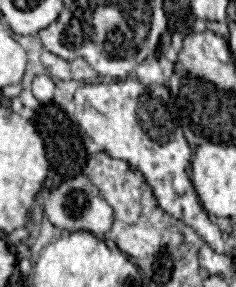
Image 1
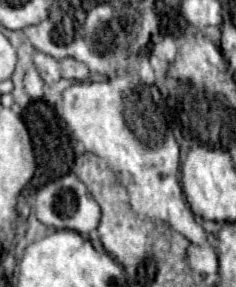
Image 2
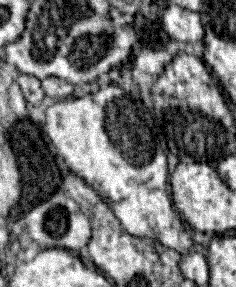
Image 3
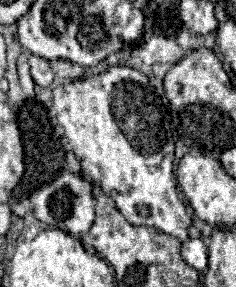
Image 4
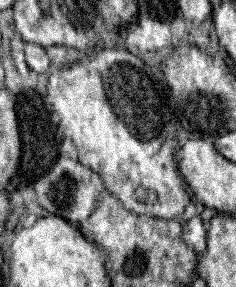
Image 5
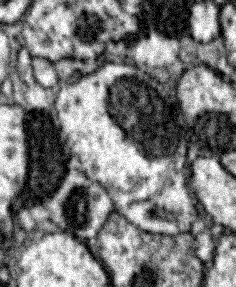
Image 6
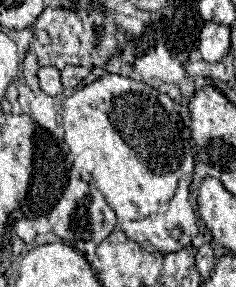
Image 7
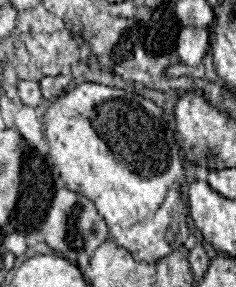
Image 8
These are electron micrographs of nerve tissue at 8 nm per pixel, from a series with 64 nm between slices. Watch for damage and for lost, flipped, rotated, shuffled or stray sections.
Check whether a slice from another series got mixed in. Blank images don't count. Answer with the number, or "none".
none

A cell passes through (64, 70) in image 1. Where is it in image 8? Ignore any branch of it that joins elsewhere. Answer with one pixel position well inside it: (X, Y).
(29, 93)

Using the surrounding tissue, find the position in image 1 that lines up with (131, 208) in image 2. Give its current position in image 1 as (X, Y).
(144, 208)

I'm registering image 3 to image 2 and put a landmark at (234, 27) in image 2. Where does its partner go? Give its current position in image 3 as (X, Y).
(216, 37)

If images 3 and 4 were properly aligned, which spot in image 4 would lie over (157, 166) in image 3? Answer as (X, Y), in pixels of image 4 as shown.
(163, 152)

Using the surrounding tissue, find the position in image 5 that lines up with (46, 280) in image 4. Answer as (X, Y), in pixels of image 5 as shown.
(46, 267)

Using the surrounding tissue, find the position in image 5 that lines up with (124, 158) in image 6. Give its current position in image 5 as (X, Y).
(115, 142)

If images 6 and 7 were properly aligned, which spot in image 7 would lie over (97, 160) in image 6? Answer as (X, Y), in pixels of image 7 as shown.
(100, 172)

